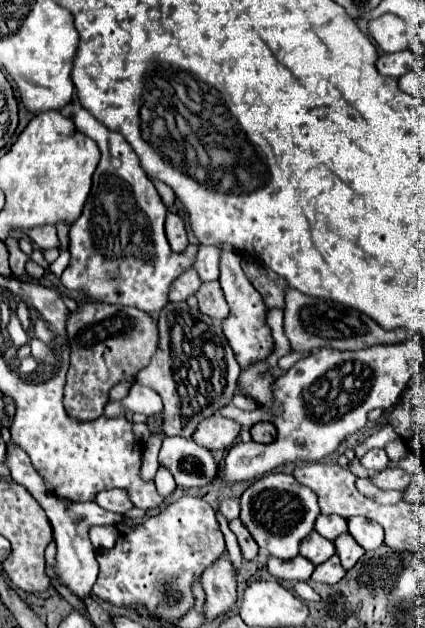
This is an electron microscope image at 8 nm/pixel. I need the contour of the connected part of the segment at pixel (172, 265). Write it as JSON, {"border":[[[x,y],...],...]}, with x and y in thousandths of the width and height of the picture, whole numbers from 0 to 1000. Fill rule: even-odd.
{"border":[[[179,159],[141,178],[174,194],[184,210],[207,213],[240,239],[207,322],[165,366],[169,414],[141,443],[146,452],[160,462],[207,465],[221,481],[311,487],[348,500],[376,497],[395,484],[395,459],[405,446],[414,446],[438,427],[456,424],[466,395],[447,389],[433,404],[400,398],[386,373],[391,328],[339,277],[320,242],[278,210],[226,194],[226,188],[216,188],[216,182],[207,182],[207,175]],[[264,255],[282,255],[282,264],[264,268]]]}

